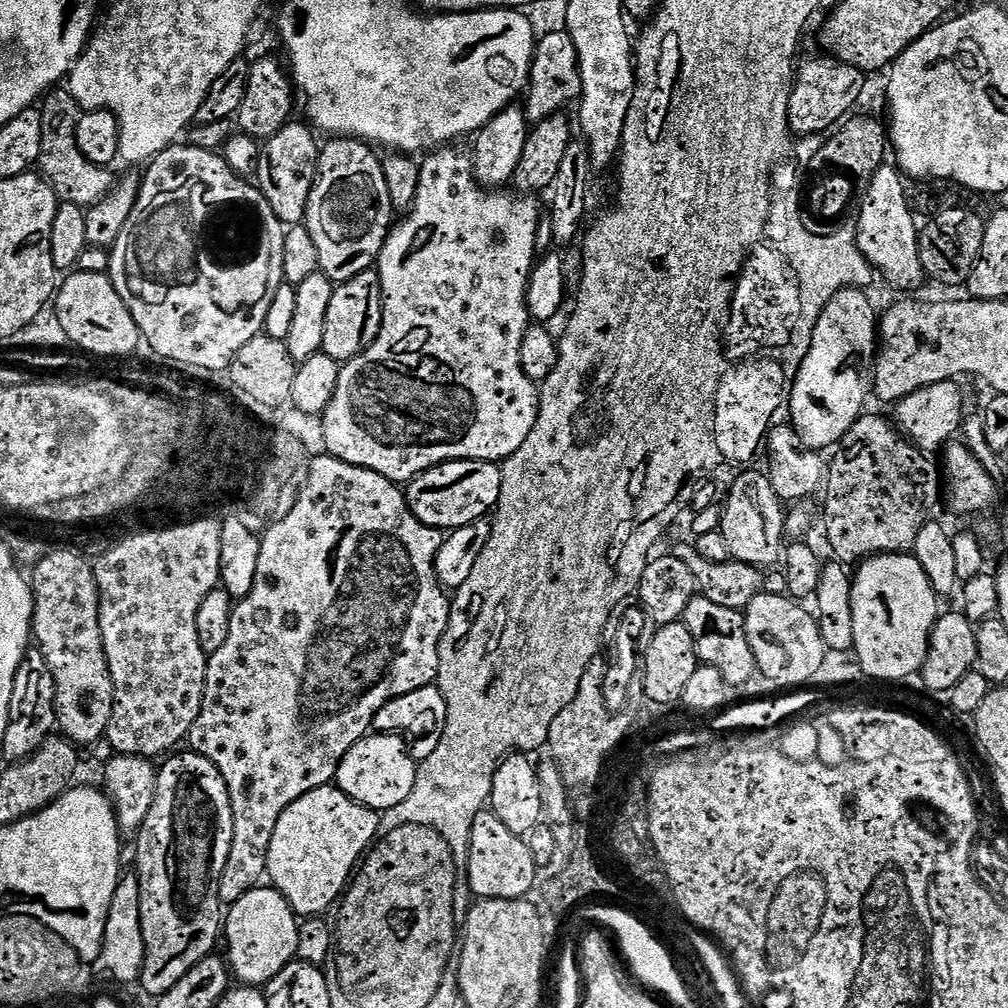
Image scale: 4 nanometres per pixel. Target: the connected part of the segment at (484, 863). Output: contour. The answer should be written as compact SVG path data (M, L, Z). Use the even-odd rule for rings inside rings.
M491 810L480 812L478 818L474 818L474 826L469 838L467 872L471 895L476 898L486 899L519 900L527 897L529 895L528 891L536 884L536 875L538 878L538 869L534 857L528 849L527 839L514 834Z

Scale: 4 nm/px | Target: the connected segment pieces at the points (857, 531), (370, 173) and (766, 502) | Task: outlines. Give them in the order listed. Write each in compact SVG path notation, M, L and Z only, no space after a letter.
M861 415L859 420L854 422L854 426L850 426L850 430L840 439L838 447L831 453L830 463L827 465L827 481L826 491L823 493L824 500L828 503L828 529L825 530L824 536L828 539L828 544L832 547L832 552L837 561L843 562L845 565L852 566L857 562L863 561L865 558L873 556L883 556L885 554L908 554L913 551L915 539L918 538L919 531L922 530L924 524L928 523L932 511L936 508L936 503L942 500L942 476L936 468L931 464L929 457L921 452L907 436L903 435L899 428L891 419L883 420L880 416Z
M332 138L327 141L320 149L320 161L318 162L318 170L316 171L316 181L310 190L310 202L308 209L304 215L304 223L310 230L310 238L314 238L314 247L318 250L318 262L320 263L320 271L323 272L327 280L331 280L333 285L345 284L350 278L354 278L358 274L369 271L380 259L380 251L386 242L389 231L394 223L394 209L390 202L390 189L386 187L386 174L384 173L384 165L381 157L375 156L373 149L369 147L363 140L354 140L351 138Z
M744 472L732 484L732 489L728 492L728 501L724 504L724 513L720 516L720 524L718 530L722 534L722 538L726 538L726 546L728 547L728 555L733 561L752 564L759 570L767 569L767 564L772 564L781 559L782 544L785 541L785 515L786 508L782 501L775 496L771 483L768 481L767 475L756 472Z

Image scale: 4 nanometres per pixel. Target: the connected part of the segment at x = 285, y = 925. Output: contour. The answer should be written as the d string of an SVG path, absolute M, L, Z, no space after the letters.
M257 886L238 898L227 909L222 936L228 939L226 959L230 972L244 986L267 986L271 980L296 959L298 950L298 917L277 888Z

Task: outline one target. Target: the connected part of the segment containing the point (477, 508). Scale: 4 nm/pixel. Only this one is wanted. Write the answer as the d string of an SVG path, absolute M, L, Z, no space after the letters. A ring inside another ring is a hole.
M448 460L445 464L417 476L407 485L408 506L423 524L428 524L431 528L451 530L473 524L475 520L485 519L500 501L500 470L501 465L491 460Z

